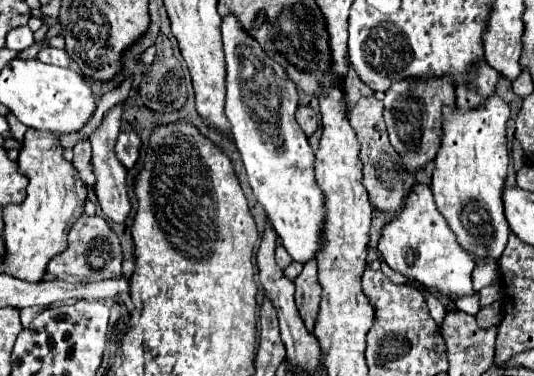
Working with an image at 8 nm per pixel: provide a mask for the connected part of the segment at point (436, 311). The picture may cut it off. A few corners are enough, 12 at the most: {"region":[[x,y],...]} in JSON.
{"region":[[412,283],[425,296],[432,318],[440,326],[447,311],[419,283]]}

